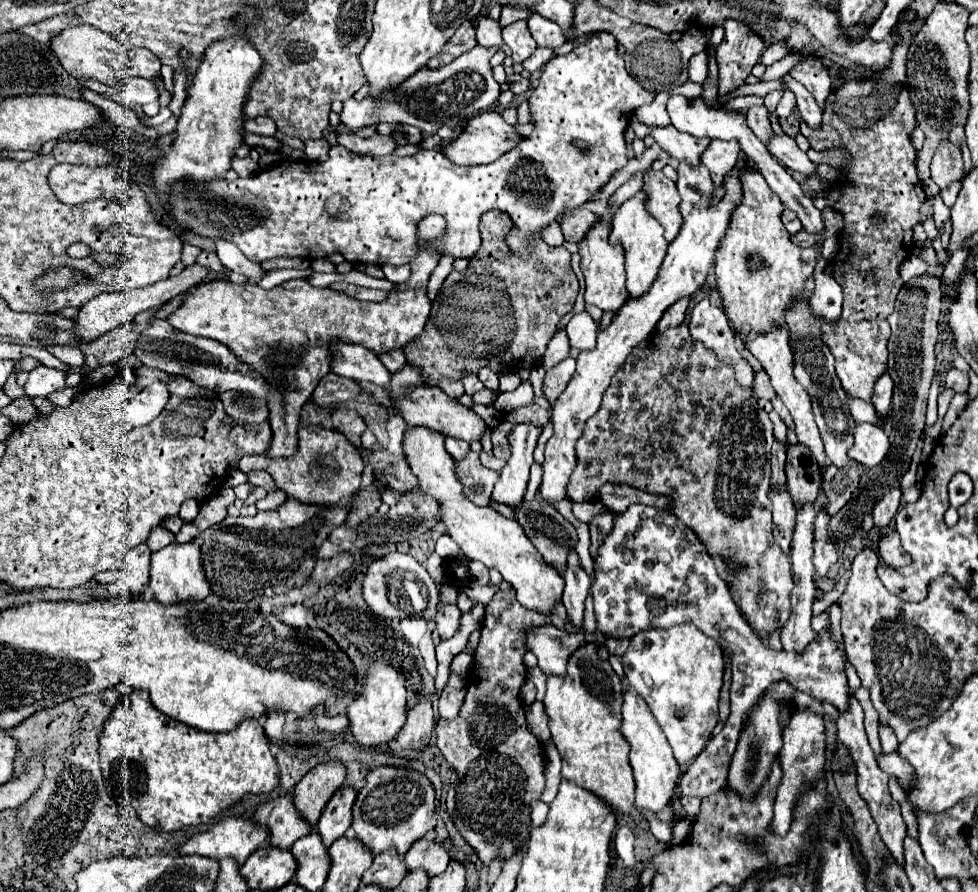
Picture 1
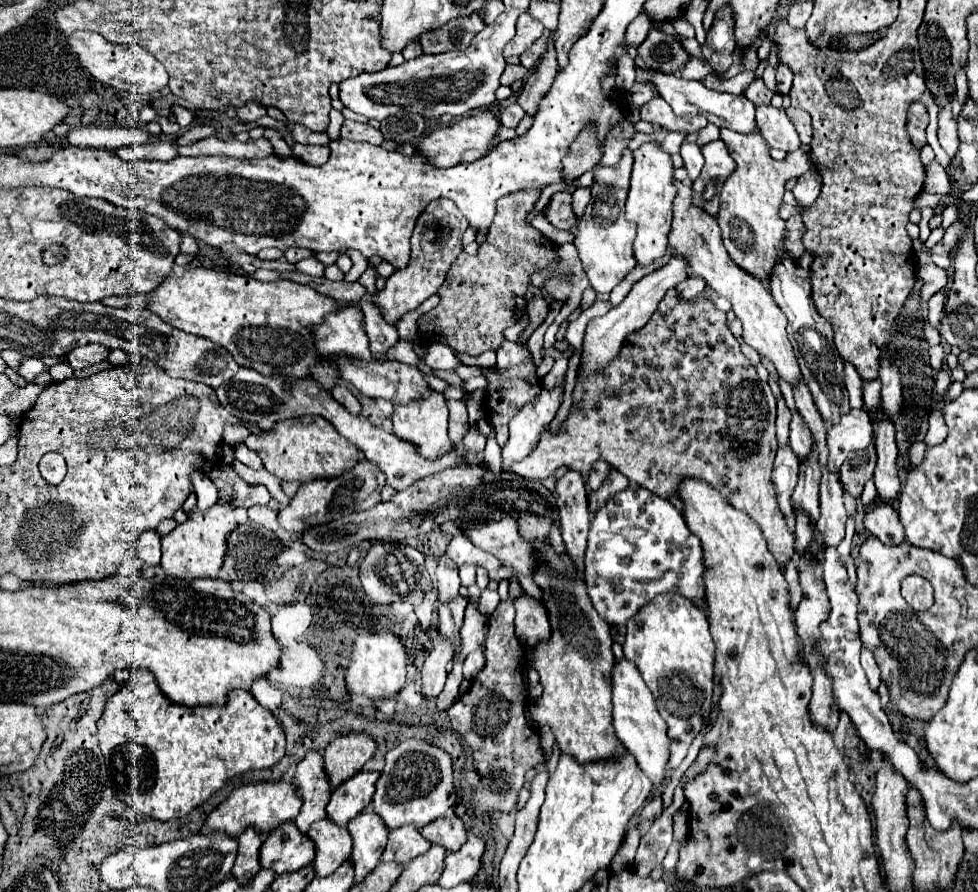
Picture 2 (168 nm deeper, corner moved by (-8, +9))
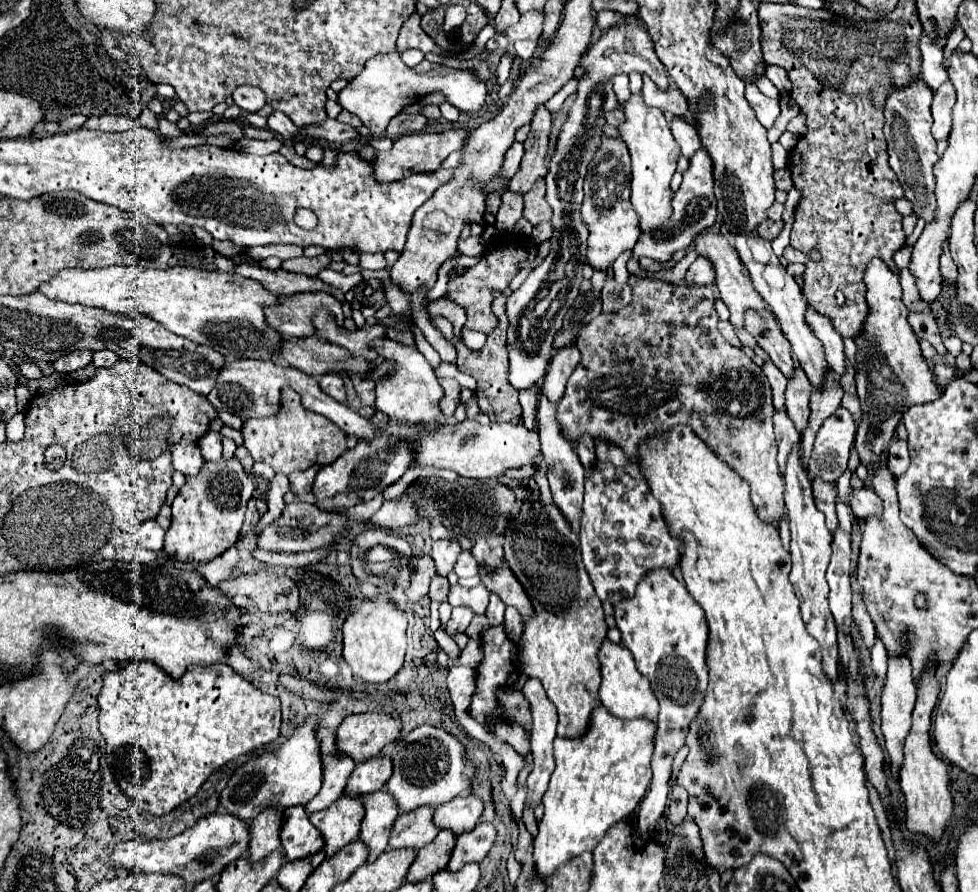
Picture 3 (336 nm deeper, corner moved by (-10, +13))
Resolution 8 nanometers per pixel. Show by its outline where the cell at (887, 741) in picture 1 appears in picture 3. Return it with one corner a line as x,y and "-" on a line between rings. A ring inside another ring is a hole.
875,637
875,645
871,649
871,667
877,673
877,677
885,679
885,673
887,673
887,651
885,651
885,647
883,647
879,637

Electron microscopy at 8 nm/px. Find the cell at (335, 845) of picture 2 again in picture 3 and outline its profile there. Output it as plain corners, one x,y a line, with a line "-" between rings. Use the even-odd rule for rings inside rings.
341,795
331,807
309,815
309,821
321,831
325,839
327,857
357,839
361,819
363,797
351,799
349,795

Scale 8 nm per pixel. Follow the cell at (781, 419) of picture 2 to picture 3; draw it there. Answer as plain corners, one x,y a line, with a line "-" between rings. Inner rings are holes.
765,361
765,363
763,363
763,373
767,375
767,379
769,379
769,383
771,383
775,409
783,411
783,409
785,409
785,387
787,387
787,377
785,377
771,361

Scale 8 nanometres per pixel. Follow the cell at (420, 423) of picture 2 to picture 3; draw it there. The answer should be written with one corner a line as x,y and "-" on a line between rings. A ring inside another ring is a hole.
375,339
371,341
371,349
377,351
385,361
393,361
393,367
385,371
385,377
375,385
375,409
389,415
391,419
429,425
435,423
441,415
439,399
443,397
443,389
437,383
433,367
423,357
423,353
415,345
401,345
391,339

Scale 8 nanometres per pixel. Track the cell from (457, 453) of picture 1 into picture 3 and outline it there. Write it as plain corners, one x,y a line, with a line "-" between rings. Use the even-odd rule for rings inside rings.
439,379
439,385
443,389
443,399
439,401
441,413
447,419
451,419
457,403
459,403
459,391
461,391
461,387
459,387
459,383
455,379

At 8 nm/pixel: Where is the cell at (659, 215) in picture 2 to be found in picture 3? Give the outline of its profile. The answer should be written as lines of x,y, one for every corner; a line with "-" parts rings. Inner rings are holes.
631,93
631,97
625,103
621,103
621,111
625,115
625,121
617,127
617,131
619,137
627,143
633,165
631,203
641,217
641,231
651,231
671,217
673,191
669,189
669,183
677,167
679,145
671,135
663,111
659,111
657,107
647,107
641,95

